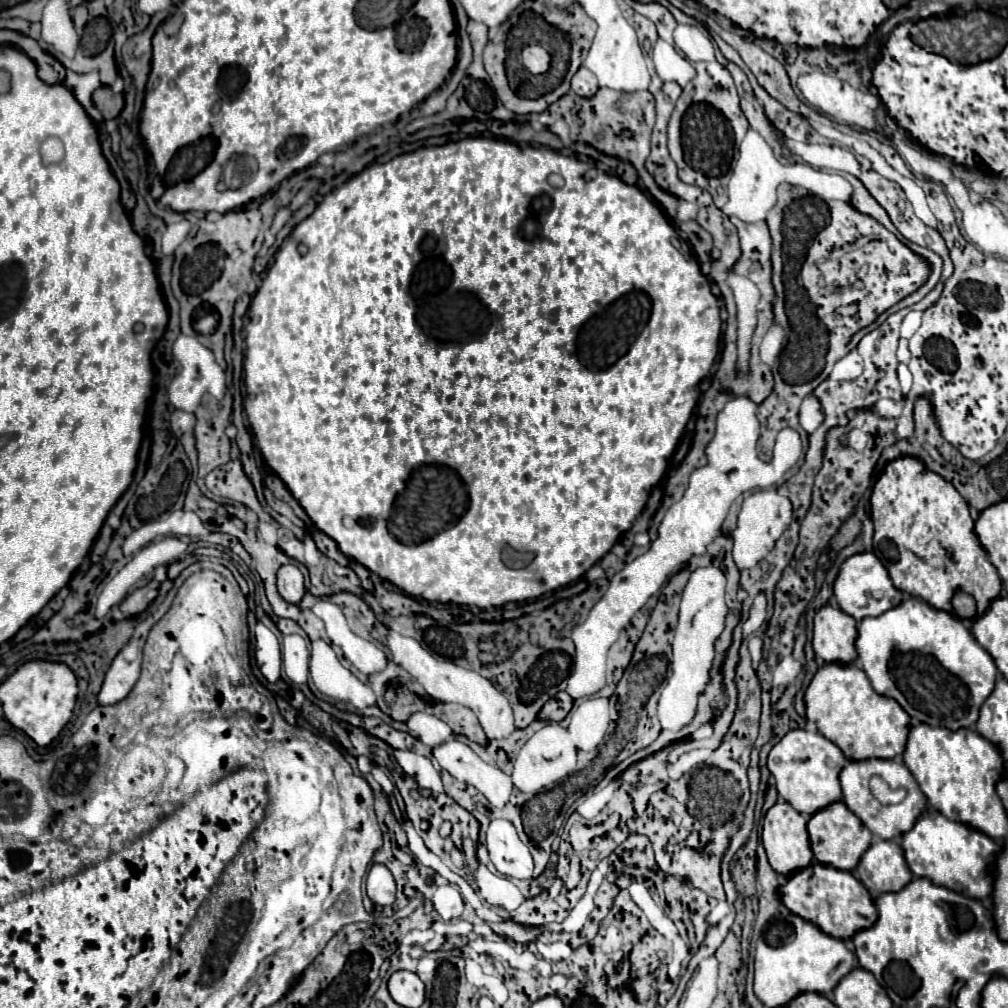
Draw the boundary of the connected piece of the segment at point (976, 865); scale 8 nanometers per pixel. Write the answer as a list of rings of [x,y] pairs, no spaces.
[[[926,809],[916,819],[914,827],[902,835],[900,847],[910,871],[916,877],[926,877],[932,883],[950,887],[952,891],[962,891],[962,895],[970,895],[974,899],[984,899],[990,895],[990,875],[986,875],[986,863],[994,859],[1000,845],[982,831],[950,821],[936,809],[934,813]]]

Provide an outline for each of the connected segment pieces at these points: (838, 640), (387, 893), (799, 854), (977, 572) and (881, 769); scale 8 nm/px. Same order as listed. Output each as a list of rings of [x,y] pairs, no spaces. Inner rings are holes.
[[[824,605],[814,615],[814,653],[826,663],[850,663],[854,655],[856,621],[836,605]]]
[[[374,863],[368,871],[368,879],[366,879],[366,891],[368,897],[378,903],[378,905],[392,905],[394,897],[396,897],[396,883],[392,873],[384,867]]]
[[[778,799],[764,817],[764,829],[762,829],[762,845],[766,849],[768,861],[774,867],[776,873],[790,875],[790,871],[796,871],[798,867],[808,867],[812,863],[812,851],[810,841],[806,835],[806,817],[800,815],[790,803]]]
[[[898,457],[886,465],[872,489],[872,521],[874,521],[874,553],[884,563],[890,573],[892,583],[914,597],[922,597],[942,611],[952,609],[952,597],[956,591],[970,593],[976,599],[978,615],[982,615],[990,599],[1000,595],[1000,577],[994,571],[994,565],[988,561],[986,551],[974,535],[974,521],[968,511],[966,499],[956,491],[952,483],[928,471],[918,457]]]
[[[864,759],[864,761],[848,761],[842,771],[840,771],[840,785],[842,785],[842,803],[846,803],[846,807],[850,811],[854,811],[854,815],[858,815],[862,819],[862,823],[880,839],[894,839],[898,835],[902,835],[902,831],[906,831],[906,827],[910,827],[910,823],[914,823],[914,815],[918,815],[918,811],[922,811],[924,807],[924,795],[920,791],[920,787],[916,785],[914,777],[910,775],[910,771],[906,769],[906,765],[896,763],[894,759]],[[872,775],[880,775],[892,789],[896,787],[904,787],[906,789],[906,797],[900,805],[882,805],[872,793],[870,793],[870,777]]]

